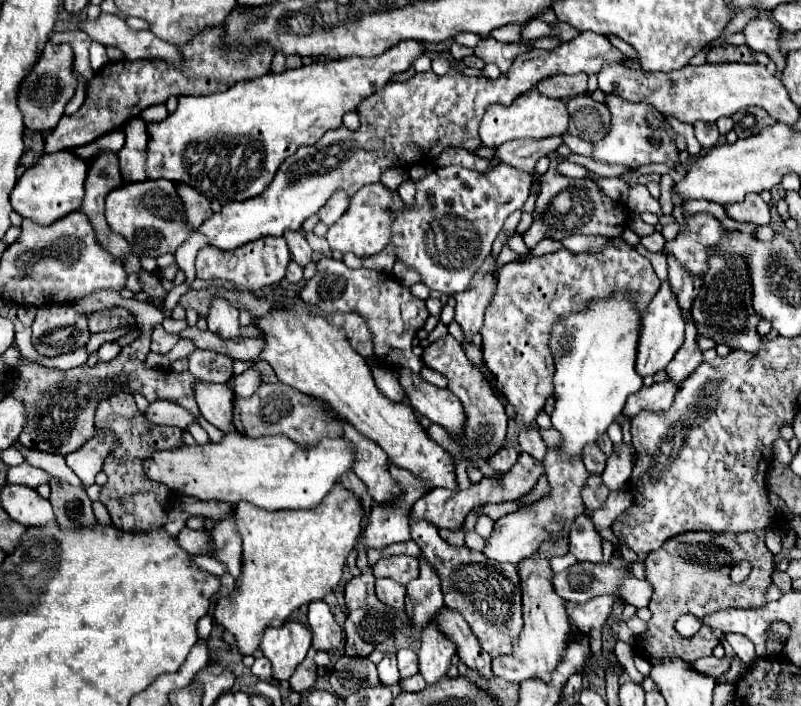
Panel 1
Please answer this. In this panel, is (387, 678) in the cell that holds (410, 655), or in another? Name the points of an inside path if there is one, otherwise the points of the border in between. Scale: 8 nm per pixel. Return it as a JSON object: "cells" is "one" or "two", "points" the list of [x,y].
{"cells":"two","points":[[396,650],[400,682]]}

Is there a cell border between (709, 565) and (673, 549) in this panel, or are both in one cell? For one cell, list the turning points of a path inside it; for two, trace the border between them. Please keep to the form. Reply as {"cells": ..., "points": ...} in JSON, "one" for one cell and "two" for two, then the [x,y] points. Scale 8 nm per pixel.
{"cells":"one","points":[[691,557]]}

